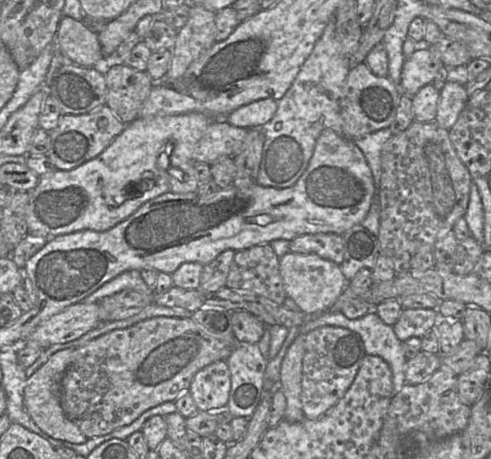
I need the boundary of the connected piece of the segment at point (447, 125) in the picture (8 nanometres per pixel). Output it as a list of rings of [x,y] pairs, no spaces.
[[[447,81],[440,90],[435,122],[449,131],[464,109],[469,96],[465,85]]]

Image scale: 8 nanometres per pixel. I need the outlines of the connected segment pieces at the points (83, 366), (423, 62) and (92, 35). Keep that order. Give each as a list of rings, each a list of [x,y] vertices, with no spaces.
[[[158,316],[140,321],[130,327],[115,329],[95,339],[88,341],[76,350],[74,361],[68,366],[61,384],[61,406],[66,416],[77,425],[80,431],[88,438],[104,436],[122,427],[133,423],[142,413],[164,402],[174,402],[181,394],[188,392],[194,375],[209,364],[226,360],[233,351],[236,341],[221,341],[211,336],[207,330],[190,318],[176,318]]]
[[[418,43],[415,51],[403,64],[399,88],[404,95],[414,96],[422,87],[431,84],[442,61],[436,57],[425,43]]]
[[[62,16],[56,33],[55,44],[67,61],[83,67],[107,68],[98,34],[83,21]]]

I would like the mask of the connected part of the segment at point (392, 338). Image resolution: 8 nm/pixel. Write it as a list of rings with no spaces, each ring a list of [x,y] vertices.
[[[372,308],[365,316],[358,319],[349,319],[342,312],[322,312],[304,325],[288,328],[288,335],[281,349],[288,349],[298,335],[306,335],[309,331],[323,326],[343,327],[359,334],[364,343],[366,354],[379,356],[383,358],[390,366],[393,375],[394,395],[396,395],[406,384],[405,370],[407,358],[404,354],[403,342],[400,341],[395,335],[393,326],[383,322],[377,315],[376,311]]]

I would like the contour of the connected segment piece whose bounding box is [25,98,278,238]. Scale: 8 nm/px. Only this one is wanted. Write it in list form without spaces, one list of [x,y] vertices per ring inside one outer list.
[[[267,98],[267,99],[257,100],[247,105],[241,106],[223,118],[212,118],[209,115],[199,113],[199,112],[191,112],[191,113],[178,114],[178,115],[165,115],[165,116],[157,115],[154,117],[136,118],[131,123],[126,124],[124,130],[104,149],[103,152],[101,152],[95,158],[83,163],[82,165],[72,170],[55,169],[54,171],[40,177],[36,187],[31,191],[29,191],[29,201],[25,212],[25,219],[28,227],[28,233],[33,235],[44,236],[45,238],[52,238],[59,235],[69,234],[81,230],[93,230],[97,232],[104,232],[111,229],[118,223],[127,219],[130,215],[132,215],[139,207],[141,207],[147,201],[170,191],[169,180],[168,180],[168,175],[170,174],[167,172],[167,170],[162,170],[158,166],[159,157],[162,154],[166,154],[166,156],[169,158],[169,162],[170,162],[169,166],[174,168],[180,169],[180,166],[182,166],[185,163],[201,163],[201,162],[193,162],[193,153],[195,147],[197,146],[198,142],[200,141],[207,127],[210,125],[212,121],[225,120],[227,123],[235,127],[247,128],[247,129],[251,129],[251,128],[260,129],[264,124],[268,123],[274,117],[277,110],[277,106],[278,106],[278,101],[271,98]]]

